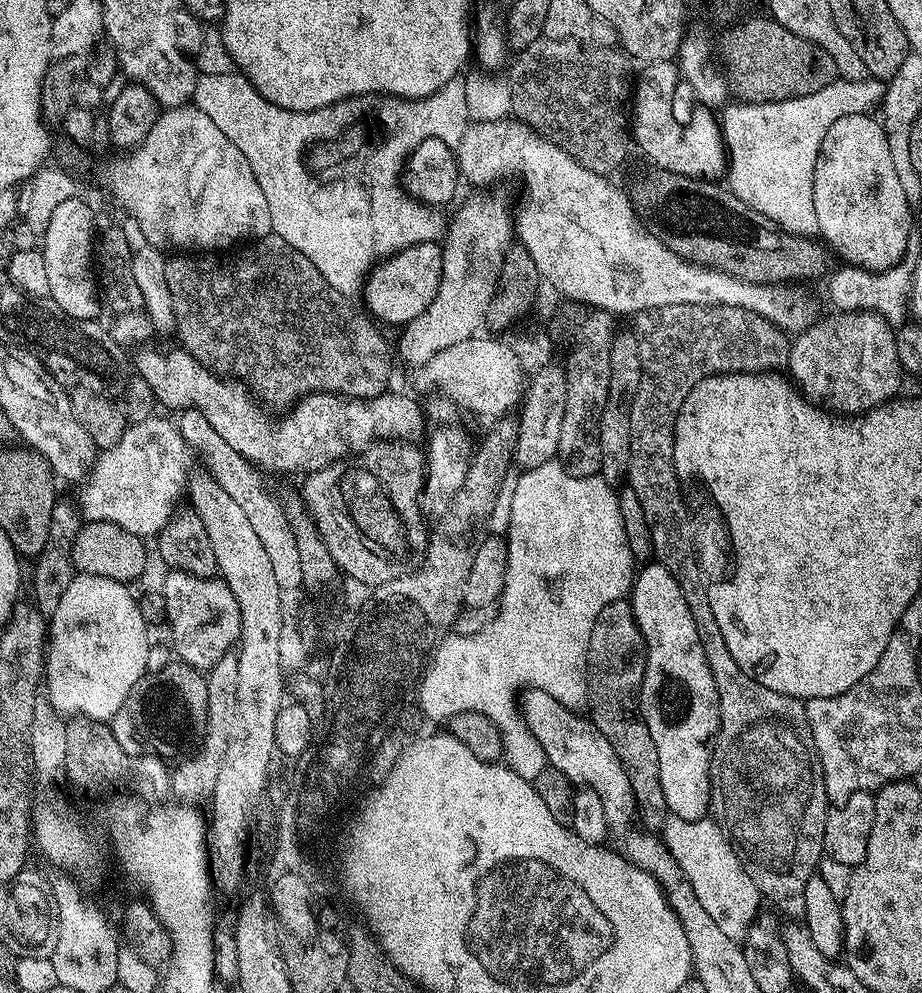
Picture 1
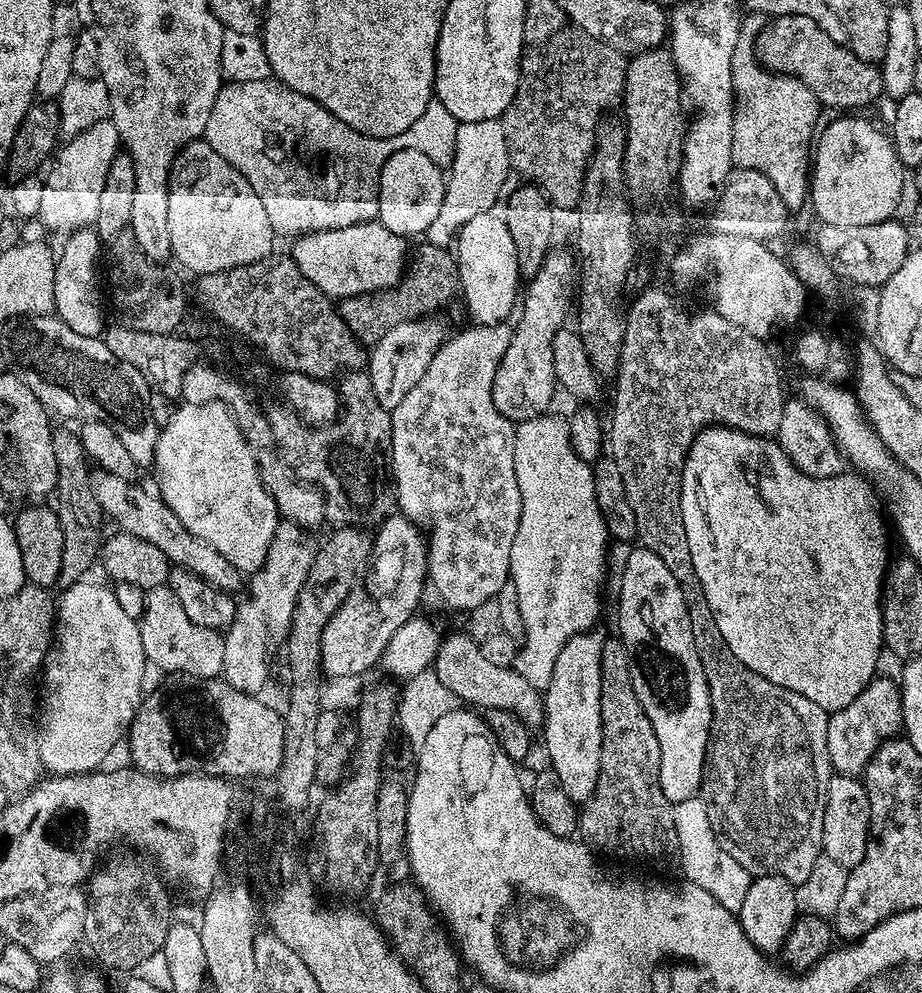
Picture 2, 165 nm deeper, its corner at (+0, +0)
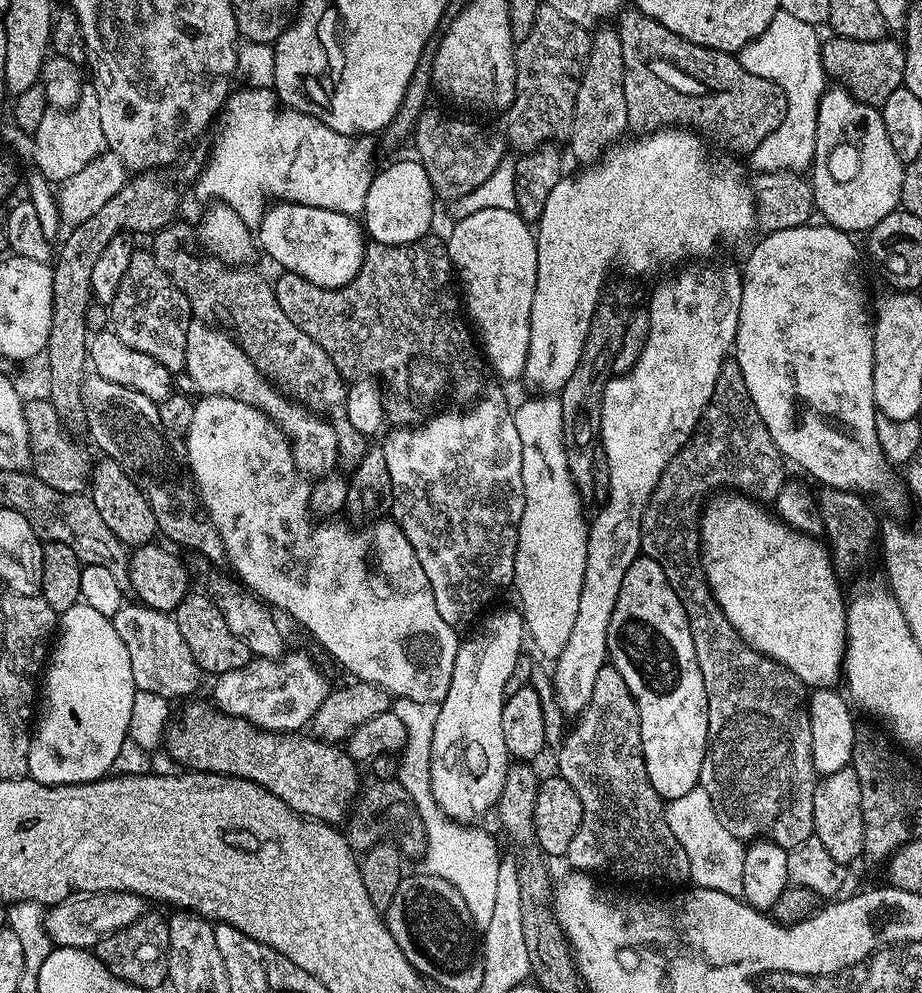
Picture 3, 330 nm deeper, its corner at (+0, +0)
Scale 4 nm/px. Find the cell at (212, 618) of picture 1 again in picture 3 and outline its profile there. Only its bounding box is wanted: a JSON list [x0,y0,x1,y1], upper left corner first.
[112,602,200,700]

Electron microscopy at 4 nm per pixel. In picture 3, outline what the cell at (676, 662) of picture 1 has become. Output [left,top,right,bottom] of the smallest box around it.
[606,555,708,802]

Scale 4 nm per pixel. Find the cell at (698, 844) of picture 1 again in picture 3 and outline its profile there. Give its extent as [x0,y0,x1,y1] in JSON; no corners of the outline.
[664,786,745,897]

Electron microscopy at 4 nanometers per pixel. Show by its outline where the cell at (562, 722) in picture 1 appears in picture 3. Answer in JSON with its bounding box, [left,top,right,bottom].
[186,394,458,705]

